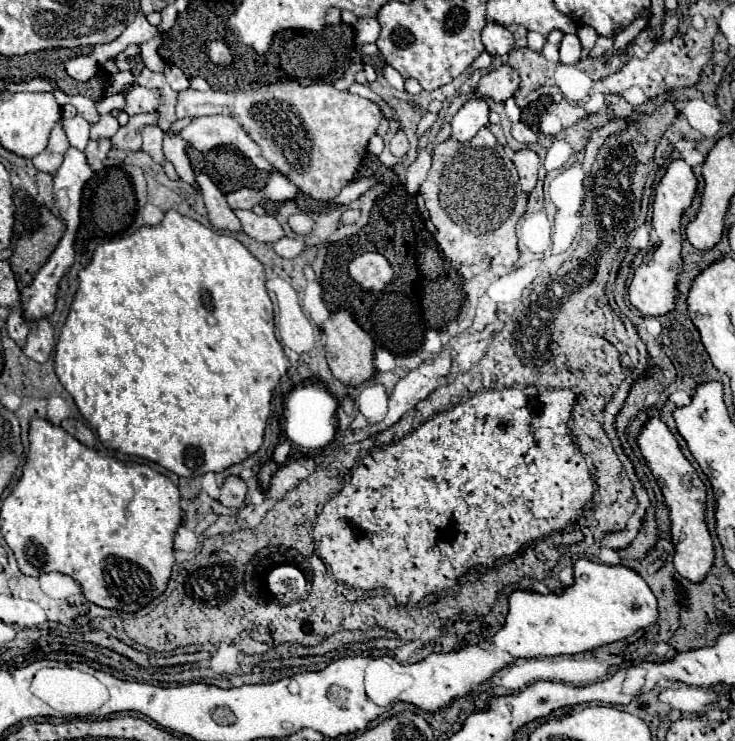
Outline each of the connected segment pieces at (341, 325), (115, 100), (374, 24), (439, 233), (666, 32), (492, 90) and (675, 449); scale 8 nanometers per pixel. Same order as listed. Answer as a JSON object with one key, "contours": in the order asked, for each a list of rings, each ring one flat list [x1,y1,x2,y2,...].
{"contours":[[[337,310,331,314,331,318,325,322,325,352,327,352,327,362,333,372,333,376,343,382,345,386,359,386,375,376,375,366,373,366,373,340,371,336,361,330,353,314,349,310]],[[123,90,123,92,117,92,117,94,109,94,103,102,97,104,99,114,107,114,107,112,111,112,111,110,123,110,123,108,125,108,127,92,129,92,129,90]],[[359,18,359,22,355,24,355,48,375,42,379,38,379,32,381,28,375,18]],[[481,128,473,136,473,140,465,144,457,144,457,140,449,138,433,148,433,164,427,172,427,180,421,184,421,190,417,194,417,208,427,224,427,230,433,234,453,266,481,264,483,260,493,260,495,256,501,256,505,266,517,262,515,224,525,214,527,196,519,186,519,176,513,162,505,154,503,146,497,144,489,128]],[[665,10,665,16,663,16,663,34,657,38,657,42,671,40,671,38,677,34,677,26,679,26,679,18,677,18,677,14]],[[503,64,501,68,495,68,481,76,475,94,479,98,489,98,493,102,505,102,515,94,517,88,519,88,519,72]],[[651,418,647,426,643,428,643,432,639,434,637,442,671,510,671,534,675,544,673,564,683,578,697,584,707,576,715,560,713,540,705,524,705,504,707,504,705,484,699,478,693,464,683,456,679,442,671,434,671,430,665,426,665,422,661,422,661,418]]]}

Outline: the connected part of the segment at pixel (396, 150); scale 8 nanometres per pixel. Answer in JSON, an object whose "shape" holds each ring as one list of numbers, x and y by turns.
{"shape":[[397,132,395,138,391,140,391,152,393,152,393,156,405,156,407,150,409,150,407,136,403,132]]}

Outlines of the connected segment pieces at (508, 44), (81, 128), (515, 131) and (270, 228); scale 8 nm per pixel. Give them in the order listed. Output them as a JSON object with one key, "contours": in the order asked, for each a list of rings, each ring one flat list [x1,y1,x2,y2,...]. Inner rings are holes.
{"contours":[[[487,24,481,32,481,42,491,56,505,56,513,50,513,34,499,24]],[[73,116,73,118,61,118,63,130,69,138,69,144,77,150,83,150,89,142,89,128,91,124,87,120,83,120,81,116]],[[521,122,513,124,511,134,513,134,513,138,515,138,517,142,521,142,521,144,533,144,533,142,537,142,537,134,535,134,531,128,527,128,525,124,521,124]],[[235,210,235,216,241,220,243,232,257,242,277,242,285,236,281,224,269,214,257,216,253,210]]]}

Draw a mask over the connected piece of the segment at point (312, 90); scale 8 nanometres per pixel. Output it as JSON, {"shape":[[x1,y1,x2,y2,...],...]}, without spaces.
{"shape":[[295,80,241,92,197,92,187,88,177,96,175,114,177,118,209,114,233,116,261,146,263,156,275,170,291,180,299,192,321,202,333,200,341,188,351,184,367,154,369,138,377,132,379,120,383,118,379,106,367,98,337,90,327,82,301,86]]}

